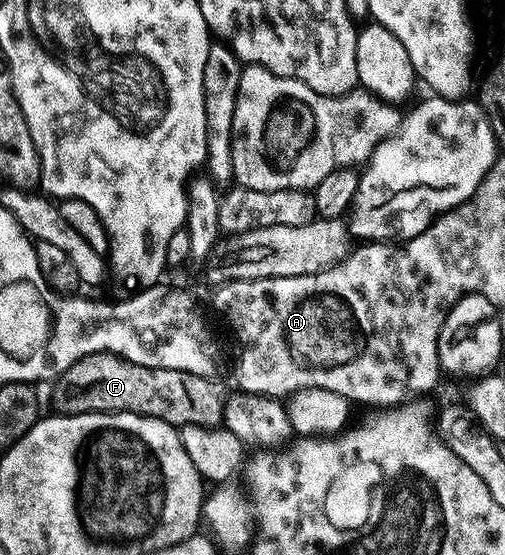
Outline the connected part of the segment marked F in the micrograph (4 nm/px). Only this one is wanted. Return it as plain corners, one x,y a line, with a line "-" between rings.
94,353
93,355
85,355
81,359
77,359
77,363
73,363
73,367
69,367
69,371
65,371
61,376
55,378
51,389
51,405
56,414
70,415
72,413
136,413
137,415
145,415
153,419
161,419
165,423
176,427
182,427
187,424
197,424
206,427
215,427
223,420
223,403
224,392
220,392
215,386
216,382
209,377
202,377
201,375
189,375
181,371
173,371
172,369
150,369
149,367
141,367
141,363
129,363
129,359
118,357
112,353

